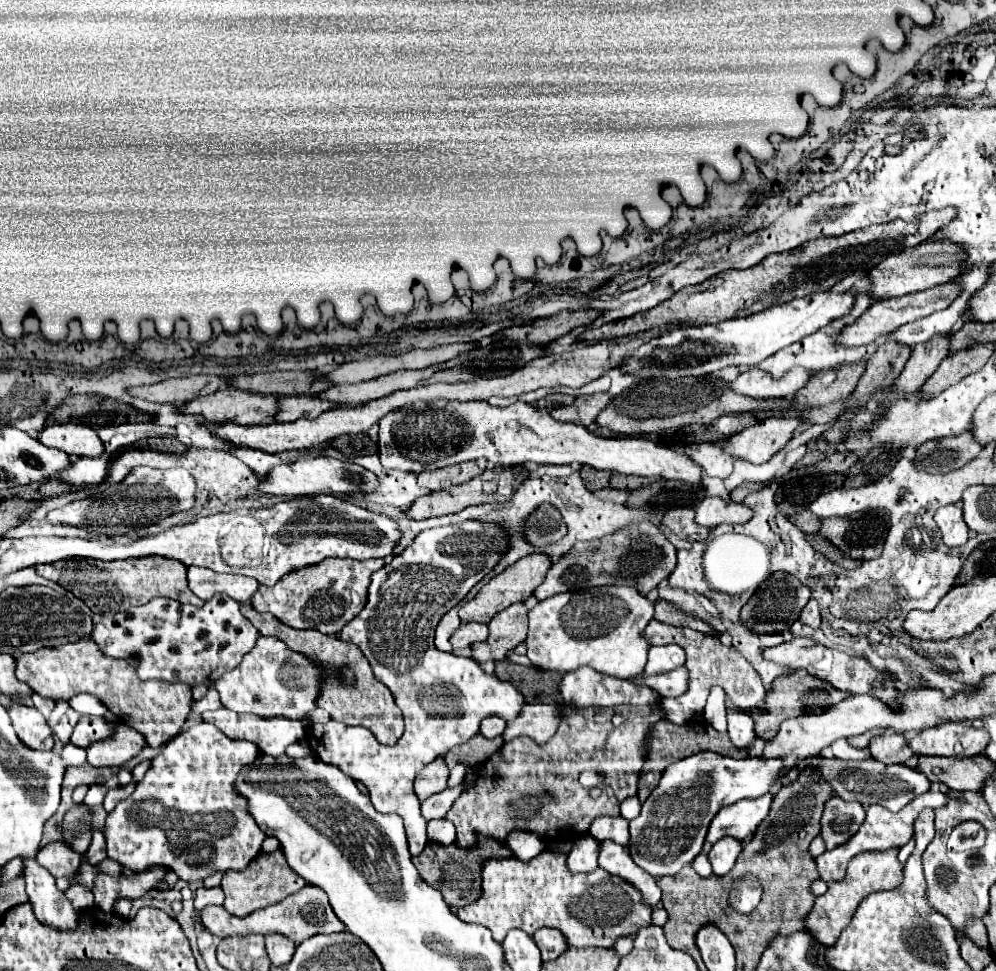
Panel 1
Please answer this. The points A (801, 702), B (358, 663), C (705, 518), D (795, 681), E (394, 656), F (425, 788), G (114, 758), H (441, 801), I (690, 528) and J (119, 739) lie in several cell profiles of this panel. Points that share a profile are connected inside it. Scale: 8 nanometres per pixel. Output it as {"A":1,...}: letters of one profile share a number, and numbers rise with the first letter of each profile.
{"A":1,"B":2,"C":3,"D":1,"E":4,"F":5,"G":6,"H":7,"I":8,"J":6}

